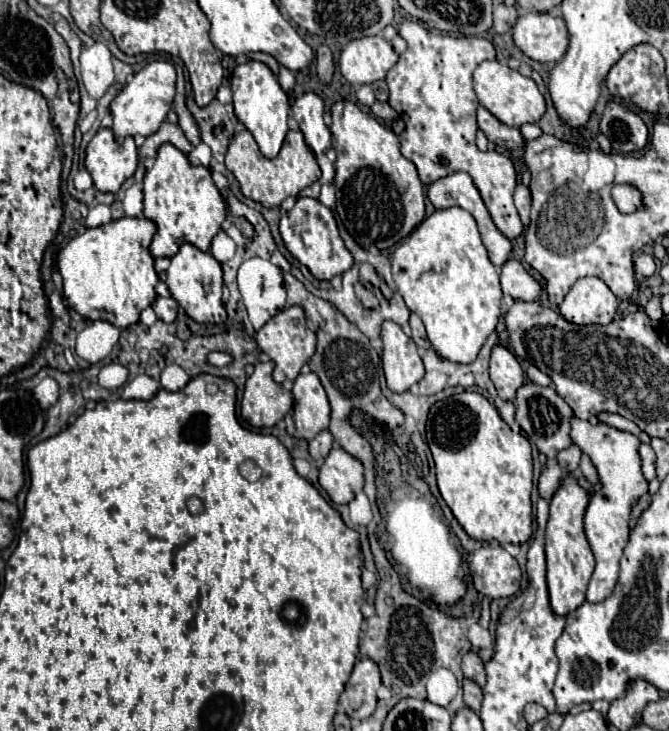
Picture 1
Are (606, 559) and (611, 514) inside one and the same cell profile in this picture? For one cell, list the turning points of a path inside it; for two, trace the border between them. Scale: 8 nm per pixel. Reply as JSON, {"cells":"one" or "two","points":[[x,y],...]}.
{"cells":"one","points":[[603,551],[611,536]]}

